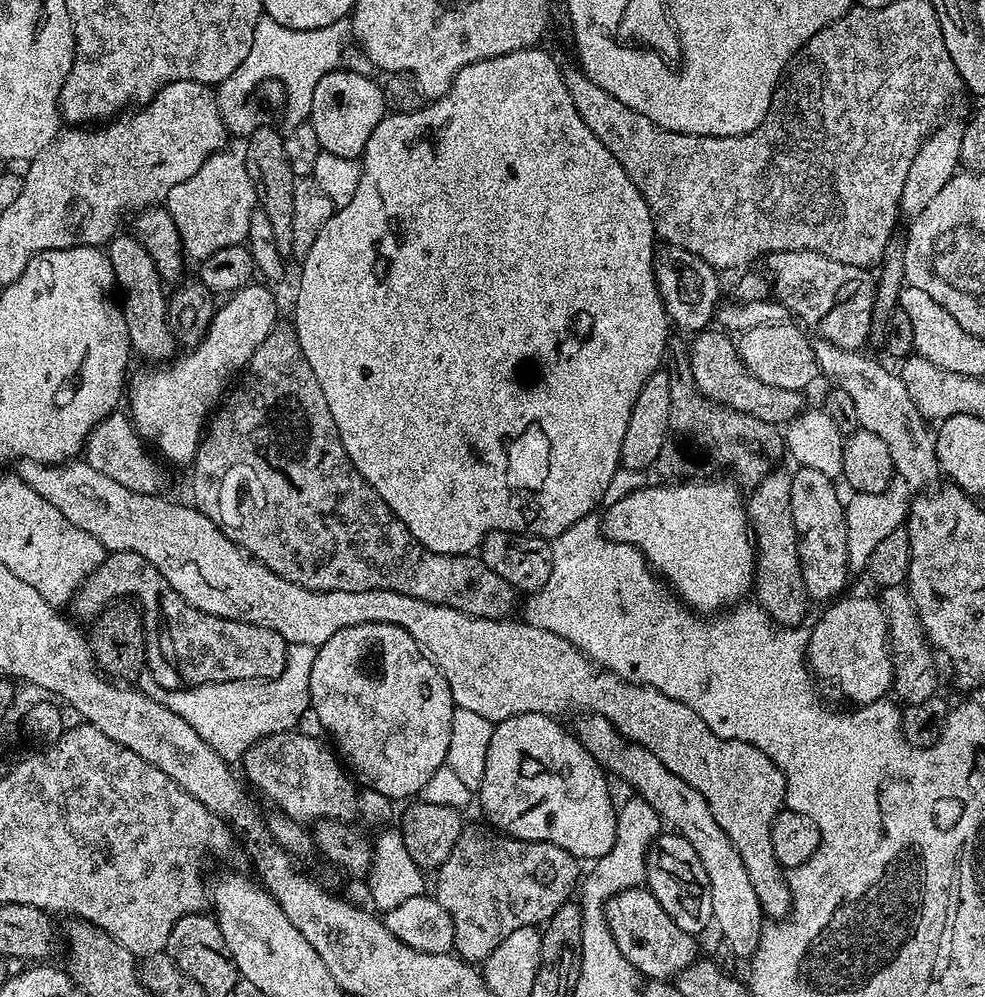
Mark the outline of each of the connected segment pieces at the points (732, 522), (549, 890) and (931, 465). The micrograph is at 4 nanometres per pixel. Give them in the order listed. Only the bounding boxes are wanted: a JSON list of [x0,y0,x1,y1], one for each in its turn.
[[600,479,756,614],[434,822,581,966],[812,339,942,490]]

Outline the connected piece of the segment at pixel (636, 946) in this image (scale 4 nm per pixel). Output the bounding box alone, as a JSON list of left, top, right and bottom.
[604,887,698,981]

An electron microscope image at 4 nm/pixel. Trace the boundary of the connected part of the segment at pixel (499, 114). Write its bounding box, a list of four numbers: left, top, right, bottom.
[294,46,670,556]

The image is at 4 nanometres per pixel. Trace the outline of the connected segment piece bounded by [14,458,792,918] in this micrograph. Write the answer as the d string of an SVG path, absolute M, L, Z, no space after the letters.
M77 458L63 464L21 460L15 465L14 472L22 482L26 482L26 486L30 486L30 490L42 494L42 498L46 498L74 526L98 538L98 542L102 542L102 546L109 553L138 554L154 565L166 578L166 582L170 582L170 586L178 590L178 594L182 594L185 604L206 614L218 616L222 620L241 620L247 624L257 624L274 630L289 644L309 644L315 648L334 638L338 630L346 630L346 626L362 626L366 622L386 622L402 626L402 630L409 632L439 666L440 673L450 686L453 705L457 708L474 710L474 714L482 714L482 718L493 722L527 712L560 718L563 717L563 712L568 712L571 708L576 714L606 717L621 736L653 752L658 762L666 766L666 770L678 774L678 778L694 786L698 794L706 798L710 814L714 814L714 822L718 822L718 826L726 830L730 842L734 842L734 850L738 850L746 866L746 874L750 876L754 894L758 894L762 910L772 918L787 917L792 911L789 881L774 858L774 846L770 846L770 830L774 826L774 818L785 807L784 795L788 784L782 770L770 757L762 754L762 750L741 740L723 740L721 736L714 735L706 722L702 722L702 718L698 718L698 714L690 710L690 706L662 694L656 688L649 688L646 684L631 684L630 681L623 680L616 673L608 672L600 665L592 663L584 653L566 642L566 638L550 630L542 630L520 618L487 620L481 616L462 614L462 610L454 610L450 606L431 604L422 598L410 598L410 594L398 594L389 588L315 592L298 586L282 578L259 560L252 559L239 544L235 544L217 524L210 522L210 518L206 518L206 514L202 514L199 508L191 503L175 504L172 500L163 500L160 494L147 496L130 490L122 486L122 482L114 482L114 478L106 478L106 474L94 470L94 466L90 466L83 459Z

